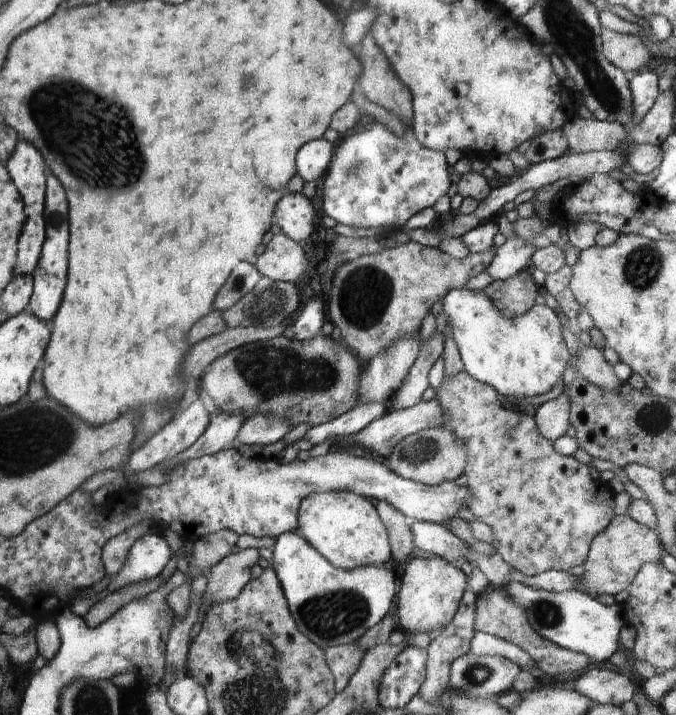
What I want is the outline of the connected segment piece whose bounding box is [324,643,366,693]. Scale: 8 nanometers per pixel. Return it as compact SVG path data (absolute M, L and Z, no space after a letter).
M356 643L328 647L324 651L326 662L332 668L331 671L335 678L335 690L339 693L346 688L355 669L360 666L366 651Z

